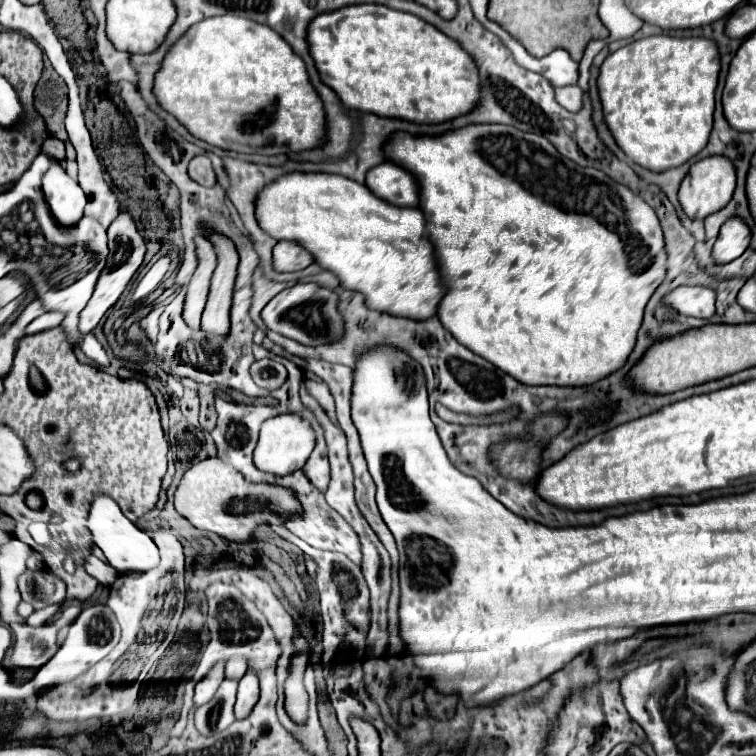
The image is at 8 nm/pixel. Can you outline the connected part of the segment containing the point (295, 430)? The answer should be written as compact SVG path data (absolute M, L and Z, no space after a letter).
M280 414L280 416L268 418L262 424L260 440L258 440L258 446L254 450L254 464L262 472L270 472L274 476L286 476L286 474L300 470L306 464L310 452L314 450L314 444L316 444L314 432L308 424L304 424L294 414Z

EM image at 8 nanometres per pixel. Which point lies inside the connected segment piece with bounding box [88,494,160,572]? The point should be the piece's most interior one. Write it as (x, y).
(129, 549)

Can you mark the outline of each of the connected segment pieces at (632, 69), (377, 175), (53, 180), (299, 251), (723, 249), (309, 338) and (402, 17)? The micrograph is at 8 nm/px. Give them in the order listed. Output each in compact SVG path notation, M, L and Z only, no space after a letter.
M648 36L612 52L602 62L596 84L604 122L618 148L652 172L678 168L696 156L712 130L718 72L718 48L706 38Z
M382 162L378 168L372 168L366 174L366 186L374 196L388 204L418 206L418 186L414 176L392 162Z
M56 164L46 172L42 180L42 190L52 216L62 226L74 226L84 216L84 206L88 200L78 182L72 180L62 166Z
M278 242L272 252L272 264L276 272L294 272L312 264L312 254L296 242Z
M740 218L726 220L712 246L714 264L728 264L730 260L738 258L748 248L748 242L750 242L748 226Z
M298 282L292 288L282 290L280 294L276 294L264 308L262 308L262 320L264 324L286 336L292 338L300 344L306 346L318 346L318 344L326 344L326 342L334 342L342 336L342 318L336 310L338 304L338 296L334 292L330 292L328 288L322 288L318 284L302 284Z
M352 4L312 18L306 40L322 82L330 86L350 110L432 124L472 110L478 100L478 70L474 60L458 42L414 14L382 4Z

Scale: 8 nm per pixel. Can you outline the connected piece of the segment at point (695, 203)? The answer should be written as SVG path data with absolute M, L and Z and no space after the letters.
M710 156L706 160L698 160L696 164L692 164L690 172L680 184L678 200L686 216L690 216L692 220L704 220L706 216L718 212L730 202L734 186L736 186L736 172L734 172L732 162L724 156Z

